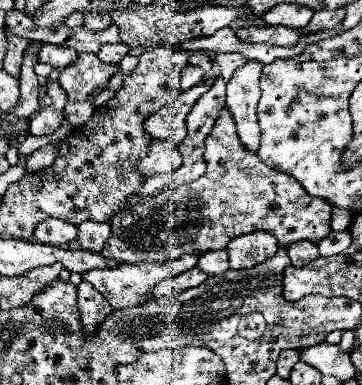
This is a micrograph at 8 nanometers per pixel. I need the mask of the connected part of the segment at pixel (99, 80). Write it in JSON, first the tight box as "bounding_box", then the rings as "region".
{"bounding_box":[58,53,118,127],"region":[[[80,53],[78,59],[60,69],[58,83],[68,93],[68,103],[64,109],[66,119],[80,127],[94,113],[92,91],[96,87],[104,87],[106,81],[118,71],[118,65],[102,63],[94,53]]]}

